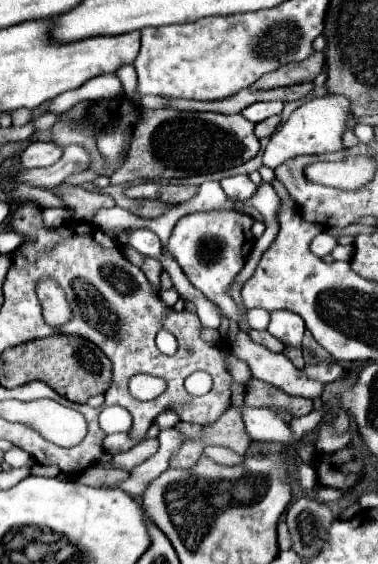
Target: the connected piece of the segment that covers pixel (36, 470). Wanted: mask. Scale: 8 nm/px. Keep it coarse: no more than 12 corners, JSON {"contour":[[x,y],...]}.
{"contour":[[35,464],[33,476],[57,477],[60,469],[55,465]]}

